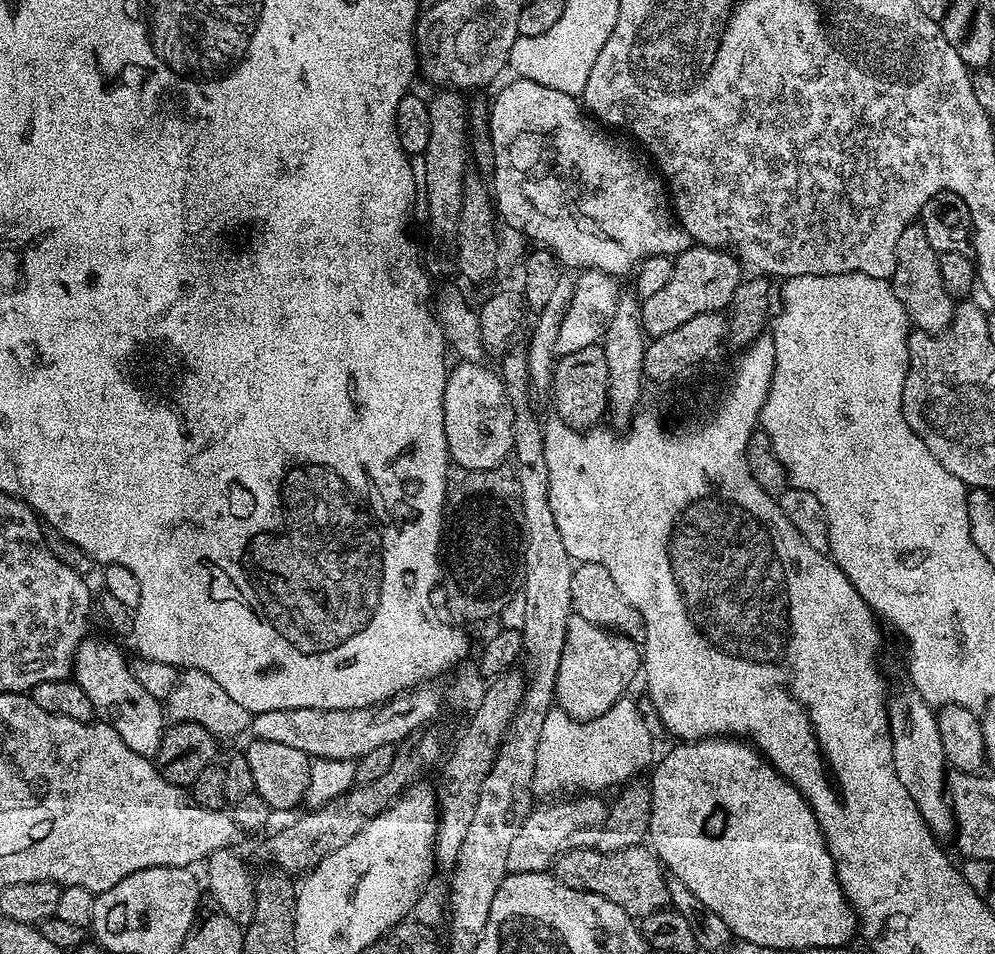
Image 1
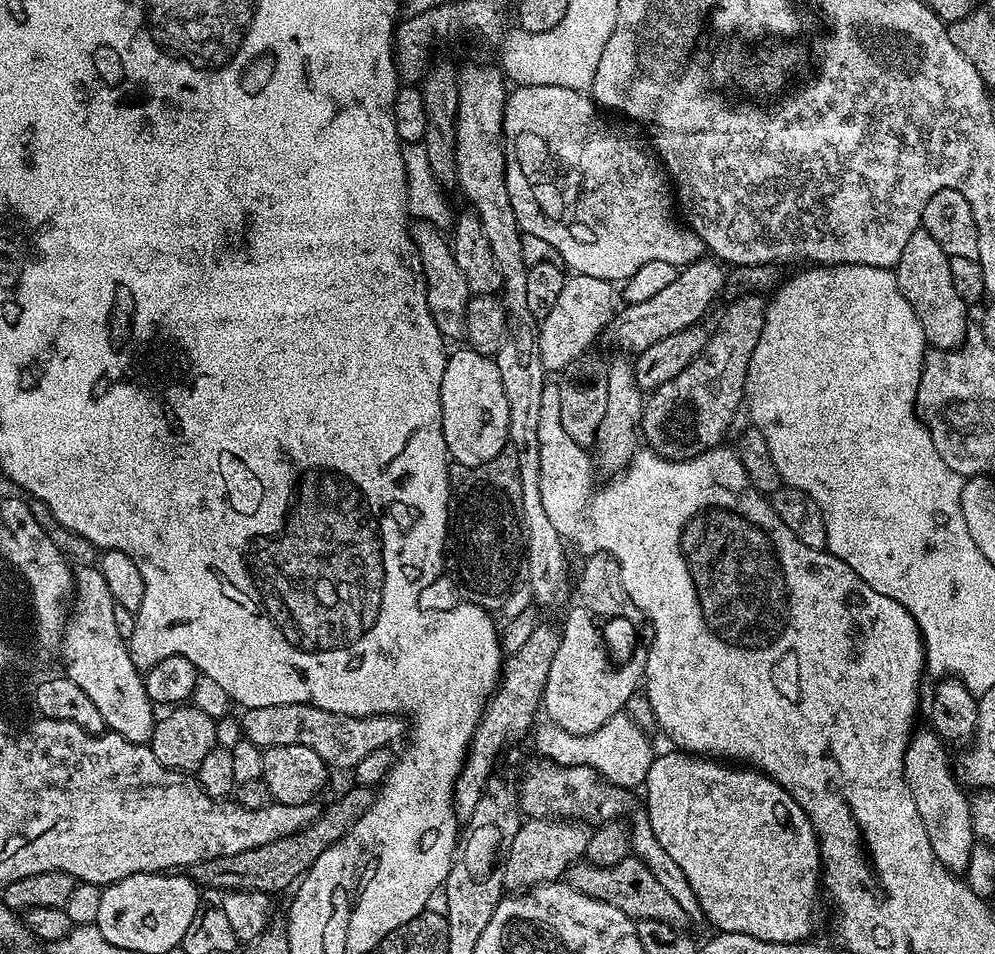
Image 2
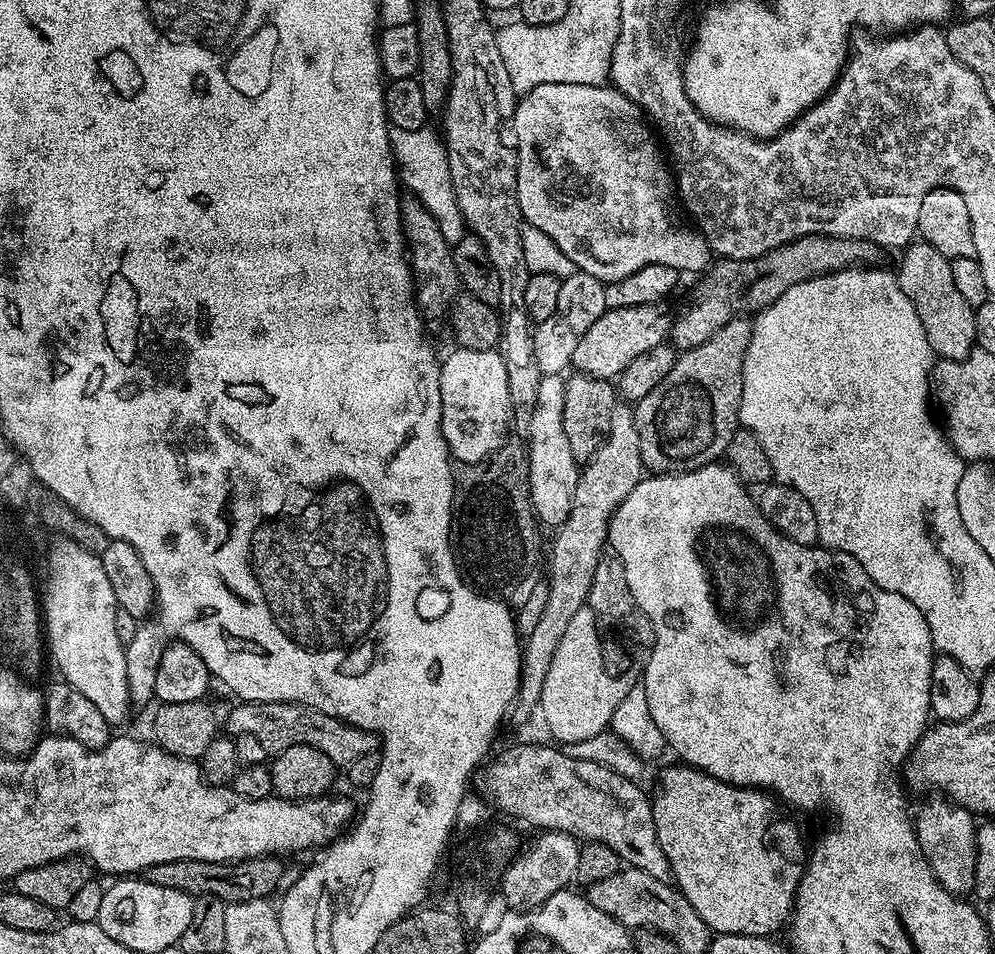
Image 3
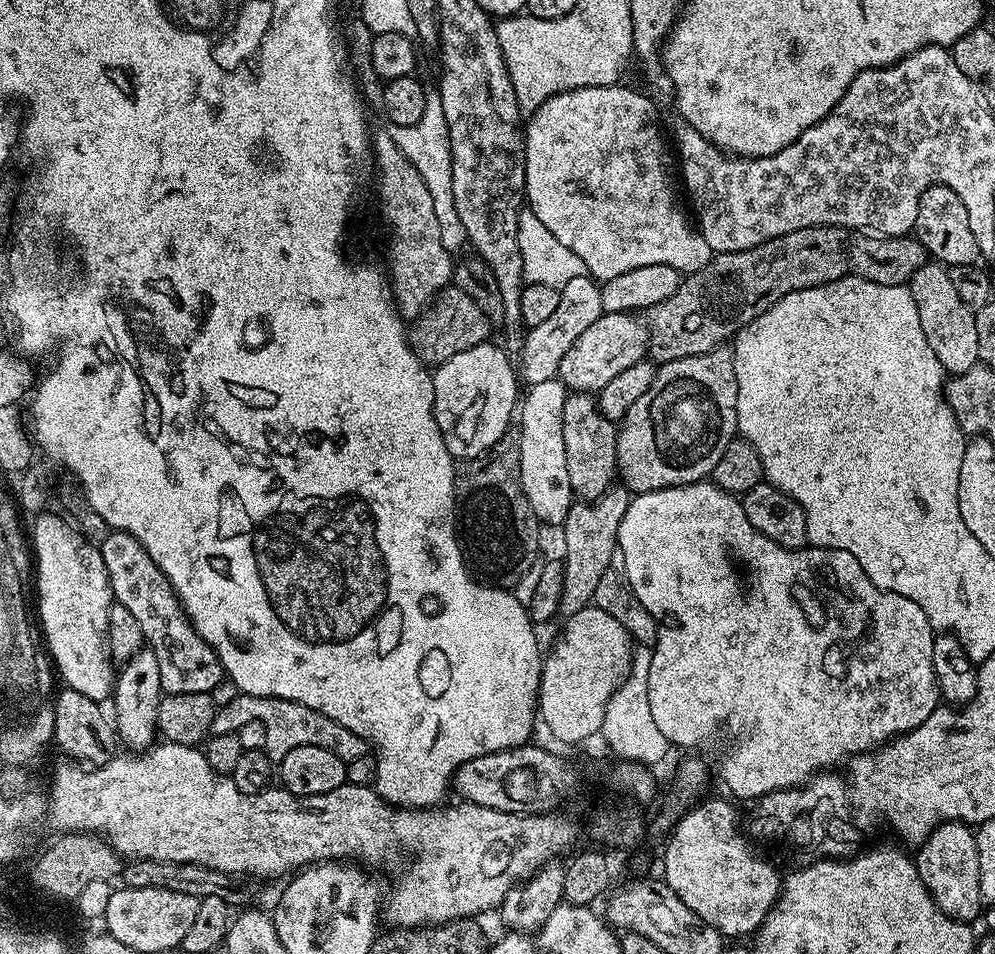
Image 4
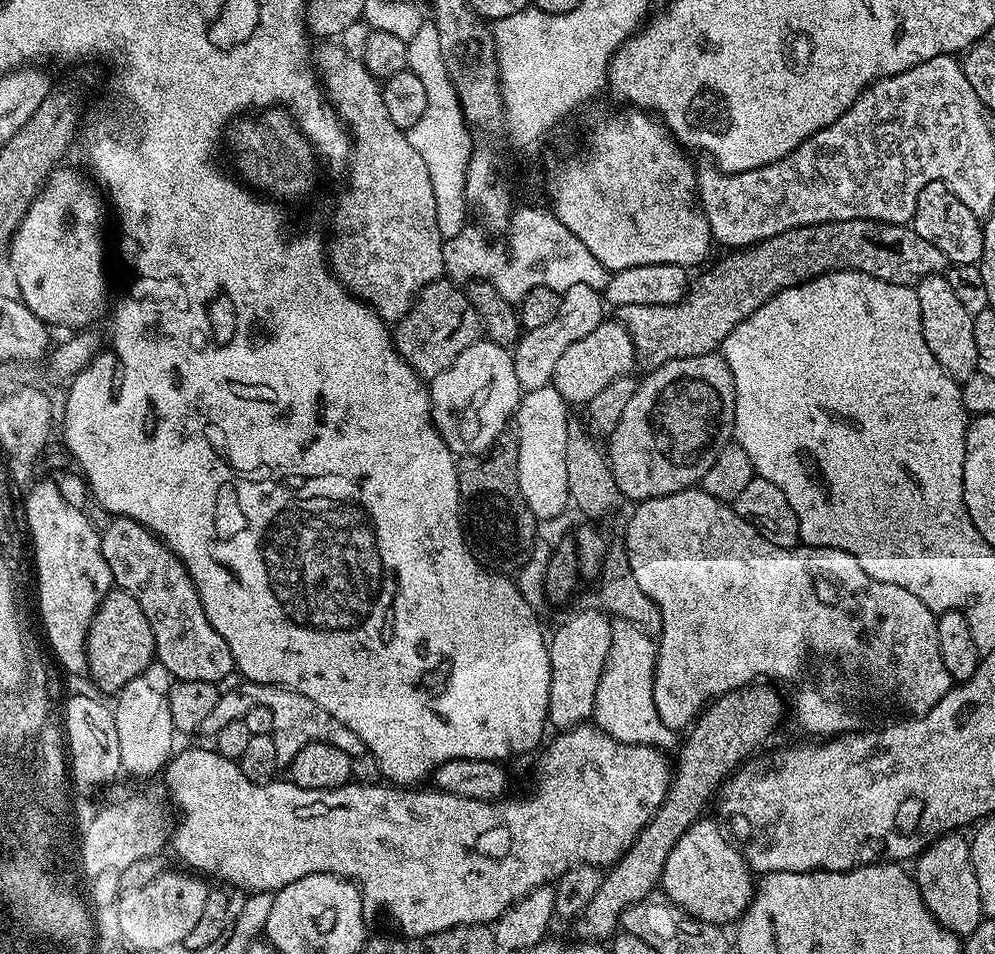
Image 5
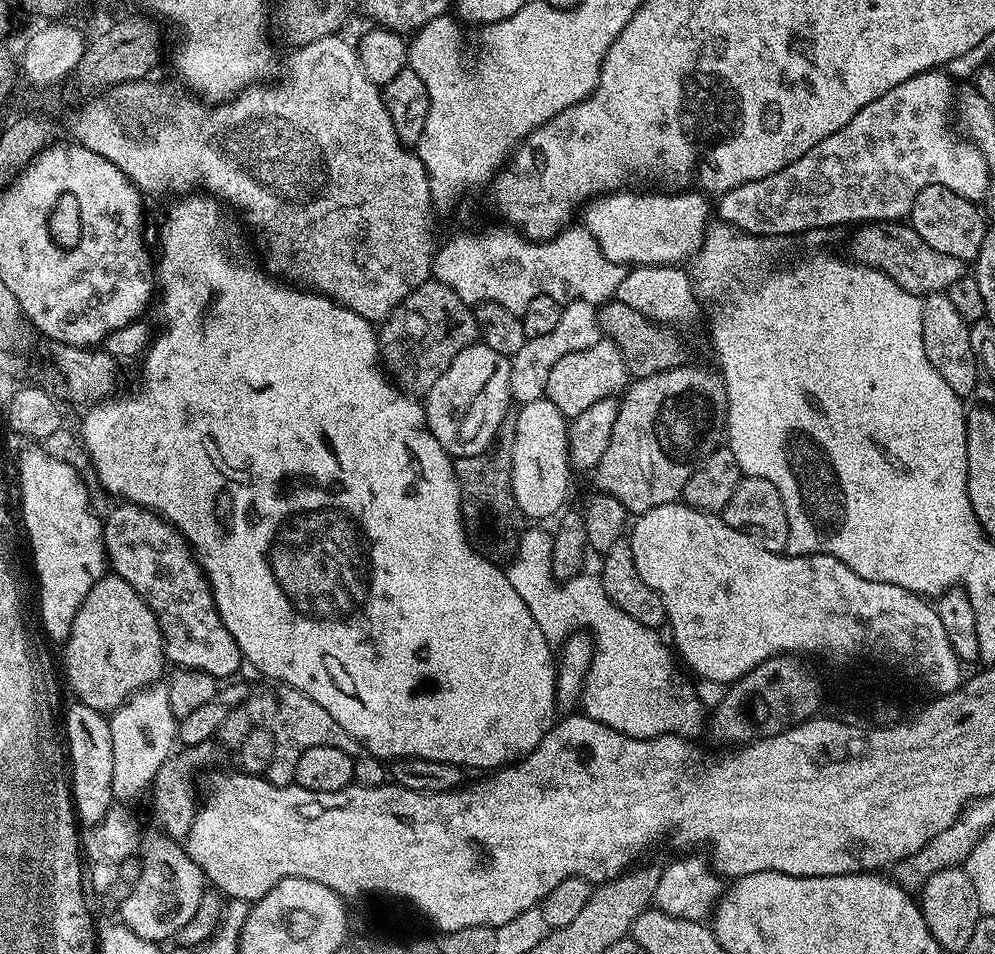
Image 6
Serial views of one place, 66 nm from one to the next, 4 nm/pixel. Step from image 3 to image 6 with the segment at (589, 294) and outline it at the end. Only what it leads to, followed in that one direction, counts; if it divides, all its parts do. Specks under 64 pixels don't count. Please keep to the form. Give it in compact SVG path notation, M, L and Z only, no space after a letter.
M569 300L560 309L558 326L550 330L550 334L527 337L518 350L518 354L510 357L512 369L510 370L510 394L517 405L529 404L544 396L546 378L550 378L550 370L566 354L574 354L578 350L586 350L586 346L594 346L602 338L600 324L596 321L597 305L588 304L585 300Z

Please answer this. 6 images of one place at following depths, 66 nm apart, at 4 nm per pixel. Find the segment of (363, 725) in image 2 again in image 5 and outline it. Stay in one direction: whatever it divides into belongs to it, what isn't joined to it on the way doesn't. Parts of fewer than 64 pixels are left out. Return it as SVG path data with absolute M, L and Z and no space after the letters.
M245 680L240 684L238 688L228 691L225 689L221 693L213 710L203 720L201 731L204 734L215 736L218 730L222 730L227 723L243 719L254 706L260 705L266 706L274 714L274 726L270 735L274 742L274 754L277 761L291 762L294 754L298 754L298 750L302 750L302 746L314 742L338 746L338 750L346 750L346 754L350 757L361 756L365 752L362 738L358 738L358 734L354 734L354 730L350 730L350 726L346 726L342 722L338 722L338 718L326 714L326 710L322 710L322 706L318 706L318 702L310 702L310 698L306 698L306 694L298 694L292 688L285 688L279 684L254 683Z

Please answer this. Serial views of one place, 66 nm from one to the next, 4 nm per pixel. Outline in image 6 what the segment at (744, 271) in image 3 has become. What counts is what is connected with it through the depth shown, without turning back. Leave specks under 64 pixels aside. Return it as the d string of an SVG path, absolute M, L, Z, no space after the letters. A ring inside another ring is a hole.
M865 222L855 229L852 236L851 259L867 268L877 268L890 278L902 290L919 296L947 293L958 278L966 274L965 261L950 258L950 254L942 254L934 250L934 246L922 242L922 238L908 222ZM613 298L599 305L596 321L600 324L601 333L620 347L629 377L641 380L650 374L658 374L667 368L675 368L685 363L684 344L674 333L677 331L649 320L618 299Z

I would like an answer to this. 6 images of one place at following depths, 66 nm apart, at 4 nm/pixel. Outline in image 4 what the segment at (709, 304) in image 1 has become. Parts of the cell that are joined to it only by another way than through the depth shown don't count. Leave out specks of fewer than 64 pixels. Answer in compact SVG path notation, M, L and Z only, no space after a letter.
M631 311L608 313L598 318L582 335L578 342L566 350L558 380L572 392L598 394L606 382L611 382L622 370L634 366L634 362L648 356L648 325L643 319L635 320Z

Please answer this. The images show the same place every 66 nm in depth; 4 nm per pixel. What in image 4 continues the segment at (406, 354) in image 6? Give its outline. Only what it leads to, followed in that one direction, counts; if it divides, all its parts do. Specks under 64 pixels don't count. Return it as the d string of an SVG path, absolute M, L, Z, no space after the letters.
M449 286L432 301L429 308L411 321L408 328L408 343L413 352L420 355L421 360L429 366L439 366L454 358L462 350L470 350L470 346L478 346L489 339L494 328L493 321L482 314L478 302L470 298L461 288Z

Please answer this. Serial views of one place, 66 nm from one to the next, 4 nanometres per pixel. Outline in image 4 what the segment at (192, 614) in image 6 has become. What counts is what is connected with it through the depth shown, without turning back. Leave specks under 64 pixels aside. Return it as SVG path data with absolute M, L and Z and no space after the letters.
M112 530L109 537L98 547L102 562L106 562L113 601L134 614L138 626L142 626L145 641L150 642L159 691L161 688L161 693L169 696L215 693L216 687L226 680L222 662L184 613L184 607L180 605L180 599L176 597L172 584L166 574L162 574L154 558L129 532Z

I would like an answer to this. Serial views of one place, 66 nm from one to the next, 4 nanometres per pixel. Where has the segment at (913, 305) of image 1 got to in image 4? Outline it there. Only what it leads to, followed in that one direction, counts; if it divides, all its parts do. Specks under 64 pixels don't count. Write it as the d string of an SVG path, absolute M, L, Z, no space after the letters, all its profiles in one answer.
M929 262L914 273L910 281L910 291L918 306L918 322L922 322L922 334L934 350L934 358L942 362L945 373L961 376L966 370L977 367L978 333L974 327L975 311L962 302L954 282L950 282L948 268L939 262Z

